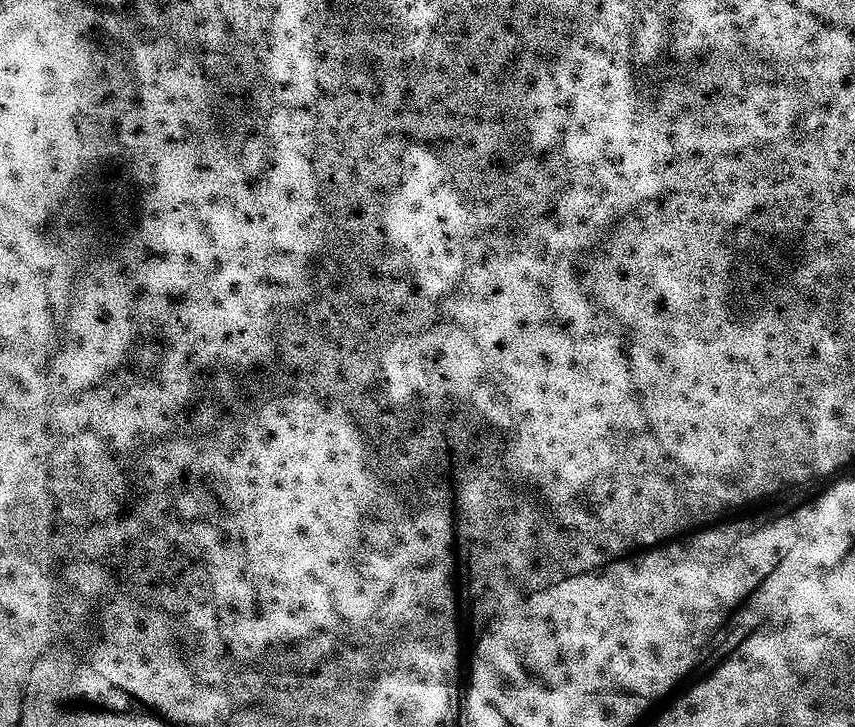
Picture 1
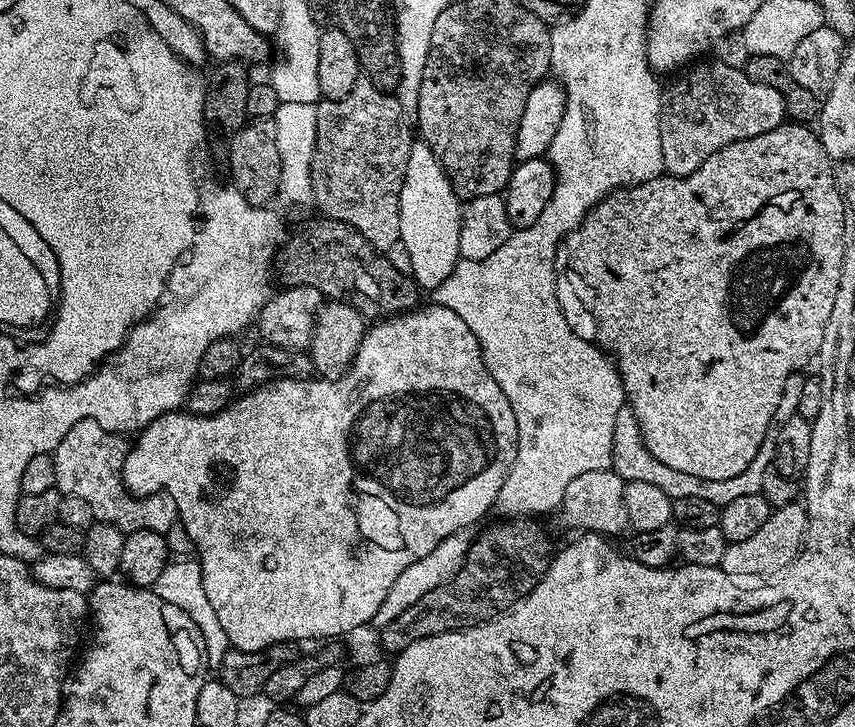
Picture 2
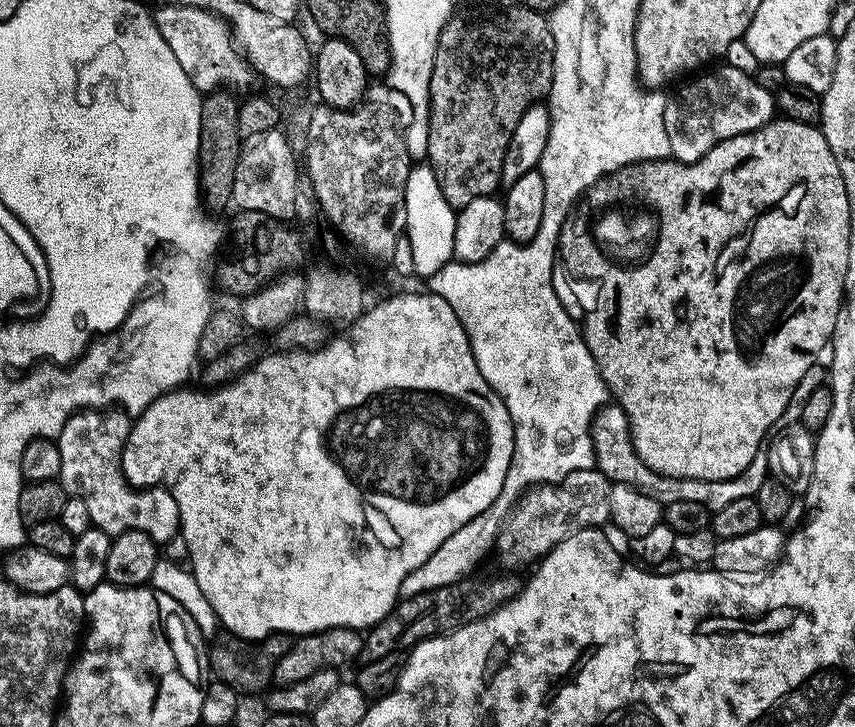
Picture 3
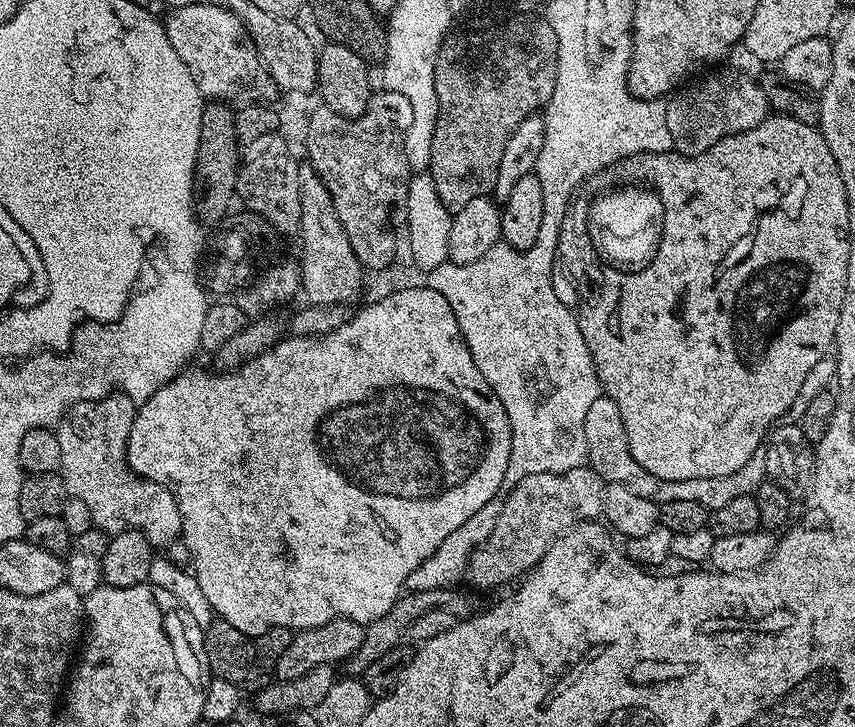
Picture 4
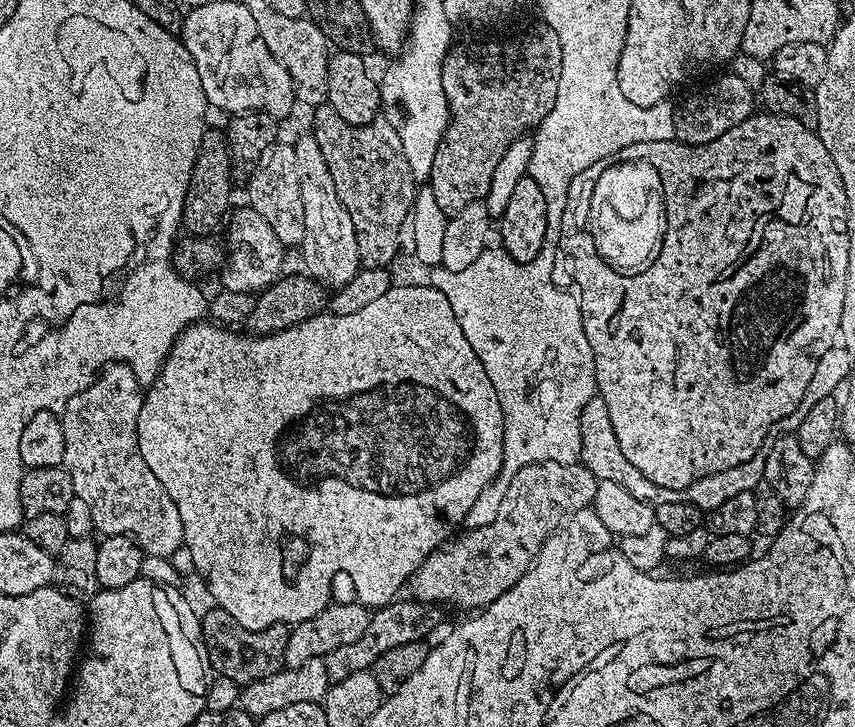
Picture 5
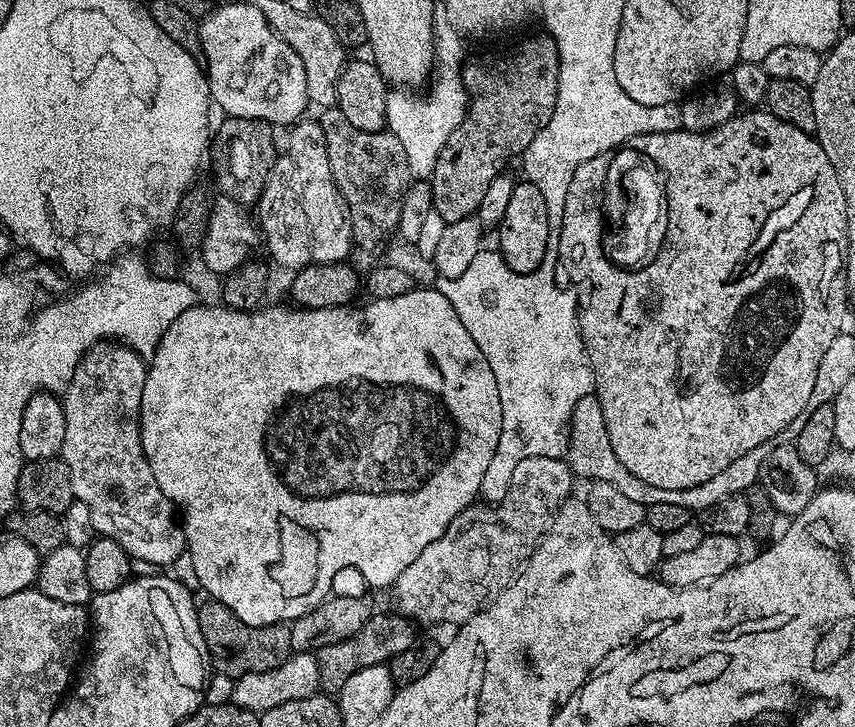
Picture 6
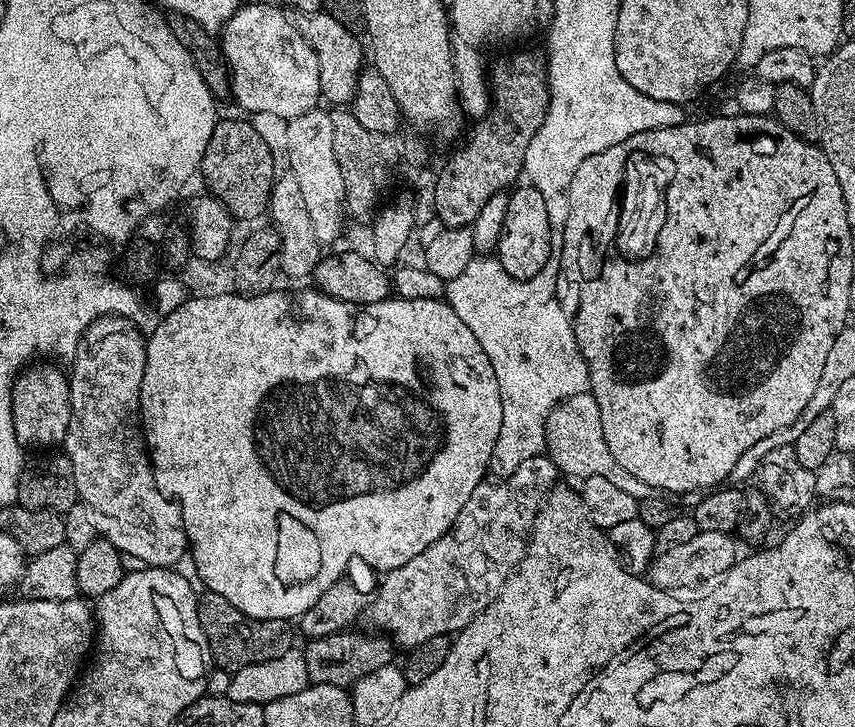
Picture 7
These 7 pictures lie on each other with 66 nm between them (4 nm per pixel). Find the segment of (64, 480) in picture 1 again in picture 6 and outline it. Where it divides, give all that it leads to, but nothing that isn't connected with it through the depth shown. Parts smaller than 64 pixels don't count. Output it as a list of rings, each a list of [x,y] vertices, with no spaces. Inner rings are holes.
[[[101,342],[95,344],[85,352],[80,364],[76,367],[76,373],[72,380],[67,381],[66,391],[62,396],[64,413],[66,414],[66,438],[62,442],[60,456],[66,462],[70,470],[70,482],[72,483],[72,495],[77,500],[86,502],[90,509],[90,515],[94,518],[94,526],[100,536],[109,536],[114,542],[118,542],[127,550],[133,560],[142,562],[154,562],[157,566],[171,566],[176,558],[186,550],[184,542],[184,530],[181,521],[178,519],[177,509],[172,501],[162,494],[162,486],[154,478],[154,470],[150,470],[150,462],[142,450],[142,438],[140,437],[140,407],[142,406],[142,386],[146,386],[146,374],[148,366],[145,357],[139,356],[133,348],[119,342]]]

